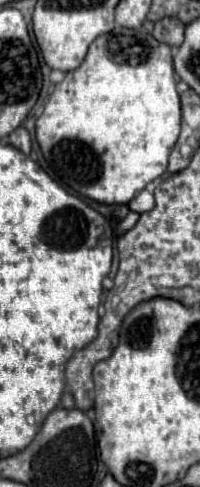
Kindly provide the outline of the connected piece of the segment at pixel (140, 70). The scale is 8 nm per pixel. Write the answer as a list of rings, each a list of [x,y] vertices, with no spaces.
[[[115,27],[111,33],[99,35],[89,45],[89,53],[81,67],[65,73],[65,79],[55,85],[37,119],[37,143],[63,185],[97,203],[123,205],[145,189],[147,183],[159,179],[167,171],[167,159],[179,137],[179,125],[181,105],[175,89],[171,47],[159,43],[145,29]]]

